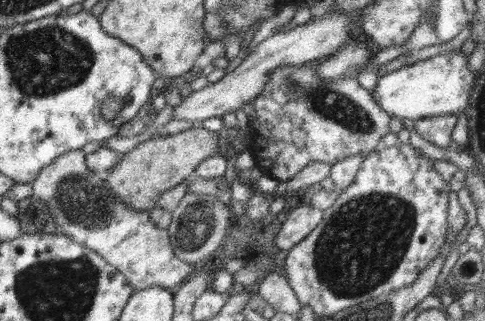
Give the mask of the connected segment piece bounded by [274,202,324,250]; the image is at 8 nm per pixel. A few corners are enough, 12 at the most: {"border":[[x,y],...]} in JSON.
{"border":[[306,204],[294,208],[274,238],[290,250],[322,221],[324,211]]}

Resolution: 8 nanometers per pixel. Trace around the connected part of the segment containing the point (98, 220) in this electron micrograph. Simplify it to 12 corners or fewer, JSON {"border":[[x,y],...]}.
{"border":[[86,154],[31,182],[62,234],[133,290],[174,290],[198,268],[112,194]]}

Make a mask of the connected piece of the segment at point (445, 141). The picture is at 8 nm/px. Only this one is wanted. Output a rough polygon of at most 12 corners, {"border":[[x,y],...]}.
{"border":[[456,116],[416,119],[414,132],[434,146],[446,149]]}

